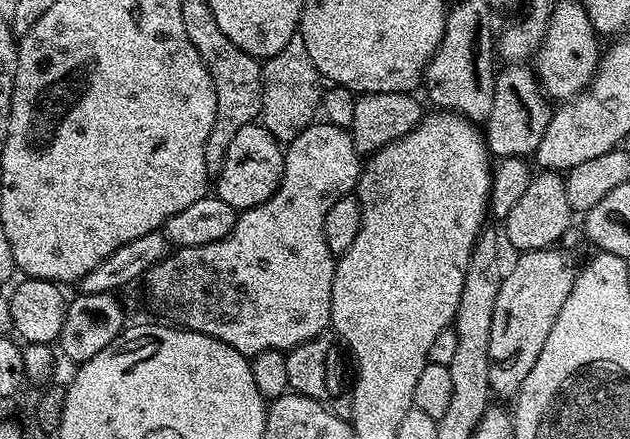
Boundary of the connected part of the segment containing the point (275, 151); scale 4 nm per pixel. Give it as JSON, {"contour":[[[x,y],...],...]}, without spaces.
{"contour":[[[256,121],[245,125],[245,129],[237,129],[237,137],[229,141],[229,149],[225,153],[225,161],[214,176],[213,191],[225,205],[229,205],[237,213],[246,213],[249,208],[261,205],[273,197],[283,176],[284,148],[279,140]]]}

